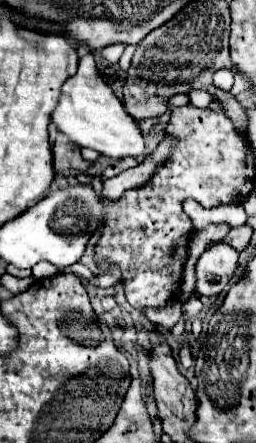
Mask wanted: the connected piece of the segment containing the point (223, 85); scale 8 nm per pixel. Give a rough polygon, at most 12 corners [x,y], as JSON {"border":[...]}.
{"border":[[230,69],[214,73],[214,85],[230,89],[234,83]]}

